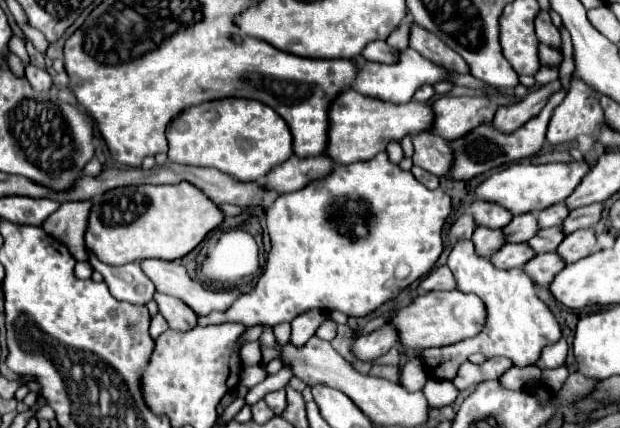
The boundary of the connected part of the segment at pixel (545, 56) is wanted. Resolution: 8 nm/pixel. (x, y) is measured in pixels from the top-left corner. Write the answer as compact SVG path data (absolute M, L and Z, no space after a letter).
M540 44L540 62L542 64L560 64L562 62L562 54L546 44Z

